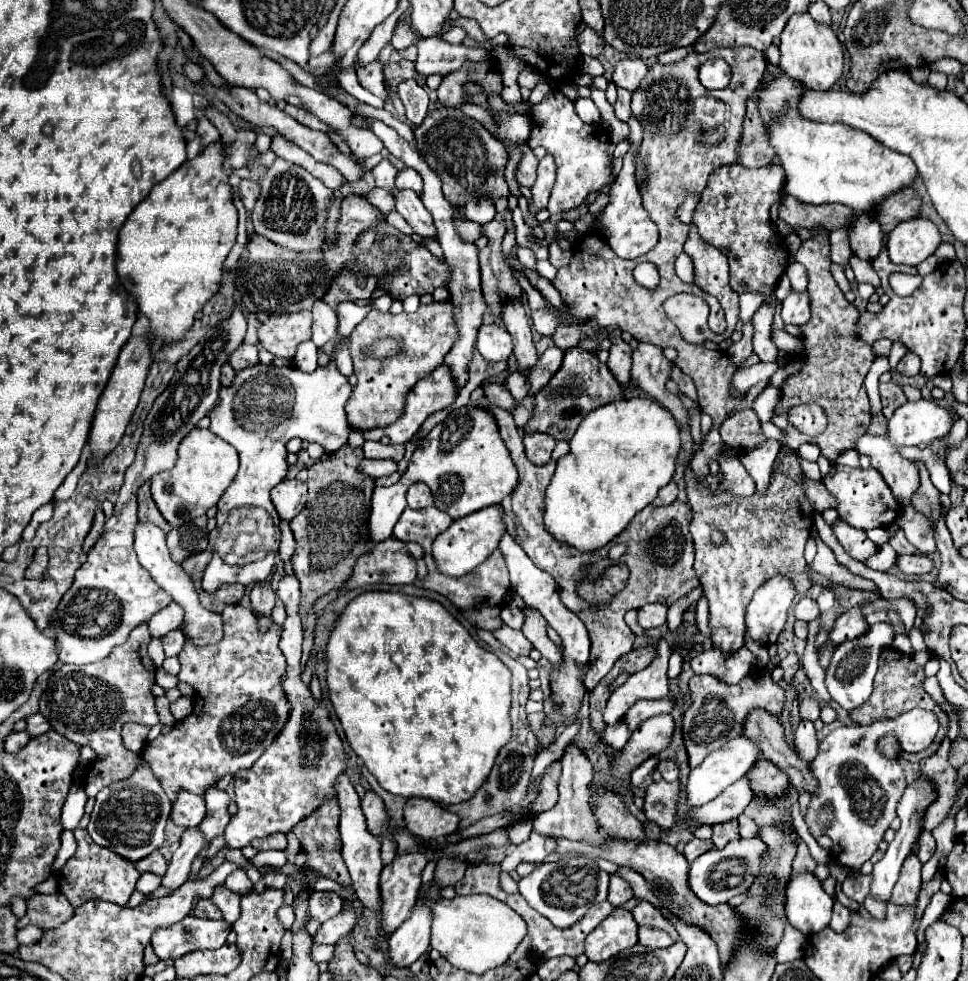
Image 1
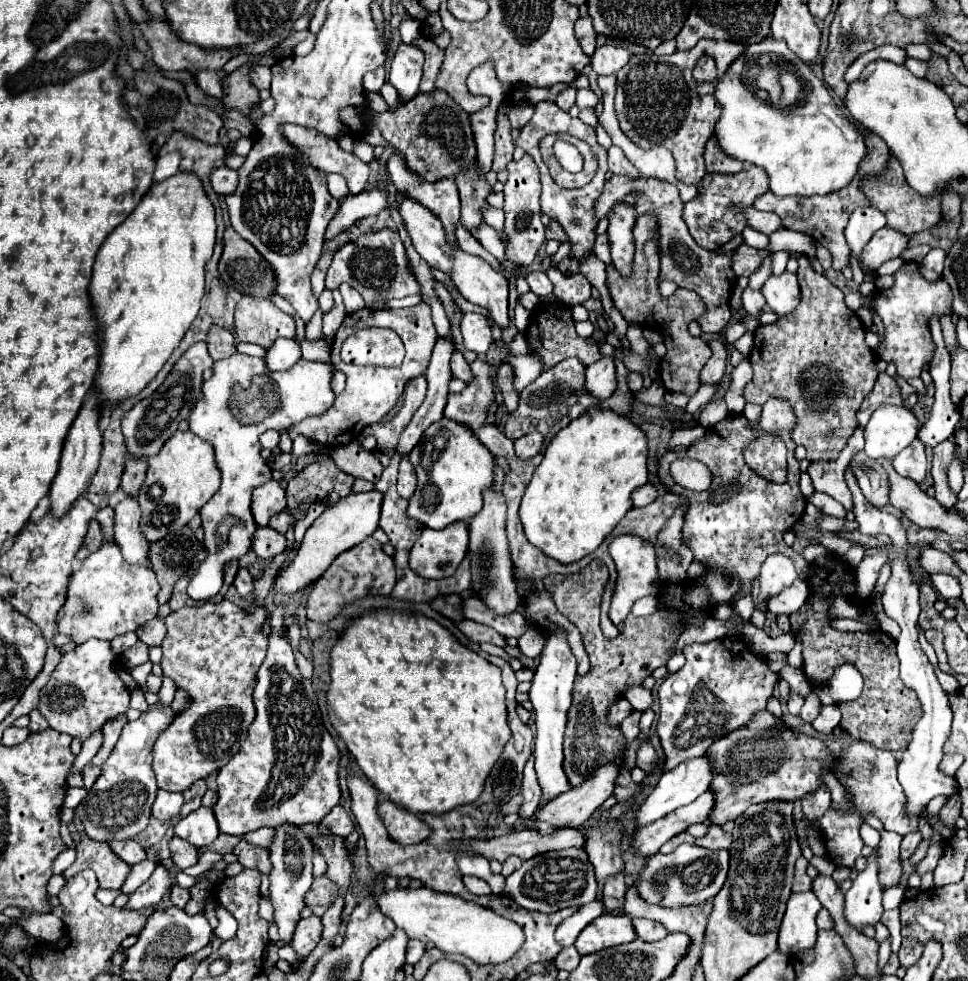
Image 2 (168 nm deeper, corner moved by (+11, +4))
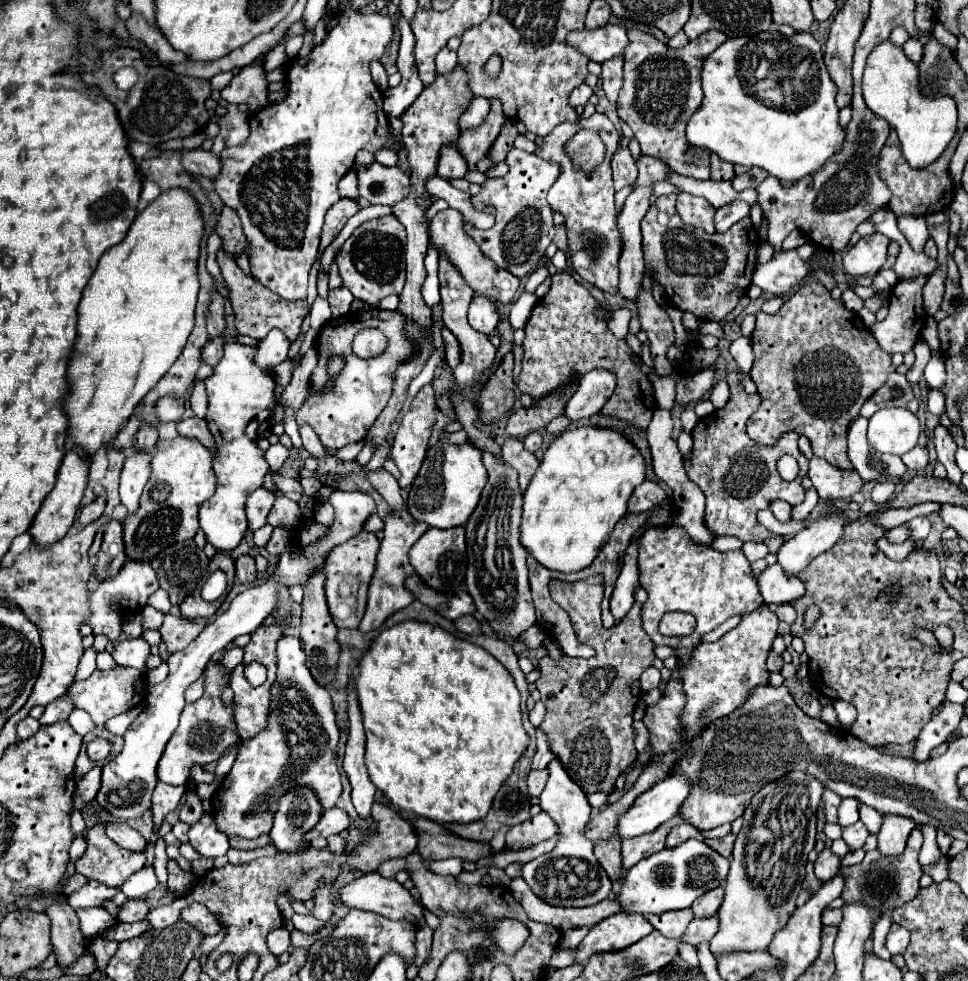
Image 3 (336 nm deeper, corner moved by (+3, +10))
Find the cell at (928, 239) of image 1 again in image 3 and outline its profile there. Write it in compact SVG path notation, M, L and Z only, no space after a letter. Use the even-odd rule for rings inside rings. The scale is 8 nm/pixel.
M872 234L860 238L846 254L844 254L844 270L850 276L876 276L878 270L888 260L888 244L890 238L884 234Z

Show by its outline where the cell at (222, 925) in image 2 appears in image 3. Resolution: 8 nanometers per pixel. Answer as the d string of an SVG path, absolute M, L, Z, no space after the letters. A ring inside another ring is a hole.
M222 928L216 936L206 936L206 938L202 940L202 944L198 946L198 950L196 950L196 954L194 954L194 956L196 956L196 958L200 958L202 954L210 954L210 952L212 952L220 942L222 942L222 938L224 938L224 936L226 936L224 928Z

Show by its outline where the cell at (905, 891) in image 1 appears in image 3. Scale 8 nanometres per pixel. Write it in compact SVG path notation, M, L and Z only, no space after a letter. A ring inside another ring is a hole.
M884 816L884 824L878 832L878 852L886 858L900 856L914 828L916 828L914 820L906 820L902 816Z

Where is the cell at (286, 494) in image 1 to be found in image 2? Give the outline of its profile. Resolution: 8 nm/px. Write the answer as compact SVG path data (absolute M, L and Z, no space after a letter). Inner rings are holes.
M270 480L254 490L252 516L256 526L266 526L270 516L274 516L276 512L282 512L284 508L286 508L286 492L276 480Z

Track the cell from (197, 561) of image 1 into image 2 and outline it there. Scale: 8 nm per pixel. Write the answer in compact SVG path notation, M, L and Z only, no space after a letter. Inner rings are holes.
M184 578L178 582L178 586L174 588L174 594L172 594L172 598L170 598L170 608L172 610L178 610L178 608L182 608L182 606L200 606L200 602L194 602L188 594L186 594L186 582L184 582Z

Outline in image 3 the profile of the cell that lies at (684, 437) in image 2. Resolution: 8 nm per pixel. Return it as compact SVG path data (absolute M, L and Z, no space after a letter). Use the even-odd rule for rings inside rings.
M656 409L654 411L652 422L648 426L648 442L652 450L652 462L654 462L654 474L666 482L672 490L674 496L674 520L672 528L684 528L688 538L698 544L698 546L710 546L714 536L706 532L706 526L702 524L702 512L704 512L704 496L702 490L688 478L686 470L683 467L683 459L679 454L677 441L672 438L672 416L671 412L665 409Z

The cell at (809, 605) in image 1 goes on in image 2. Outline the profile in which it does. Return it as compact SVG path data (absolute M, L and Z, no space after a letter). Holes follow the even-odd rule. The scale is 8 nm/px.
M798 578L798 580L794 580L794 584L790 588L782 590L782 594L778 594L774 598L768 598L766 606L776 616L778 614L794 614L794 612L798 612L802 608L808 594L810 594L810 590L808 590L806 580Z

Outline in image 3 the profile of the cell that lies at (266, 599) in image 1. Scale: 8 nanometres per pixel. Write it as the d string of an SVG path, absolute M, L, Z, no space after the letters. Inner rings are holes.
M240 556L236 558L236 576L242 584L252 584L256 578L258 578L258 572L256 572L256 564L254 564L254 558L252 556Z

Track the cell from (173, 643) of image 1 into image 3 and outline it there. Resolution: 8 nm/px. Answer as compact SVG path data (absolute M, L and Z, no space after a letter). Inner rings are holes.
M146 606L142 608L142 628L144 630L158 630L164 622L164 612L152 608L152 606Z

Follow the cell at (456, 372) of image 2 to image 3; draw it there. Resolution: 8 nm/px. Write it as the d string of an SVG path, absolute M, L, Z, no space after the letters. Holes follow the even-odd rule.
M448 328L442 330L442 336L444 336L444 344L446 344L446 362L450 364L450 368L456 368L460 364L460 344L458 344L456 336L448 332Z

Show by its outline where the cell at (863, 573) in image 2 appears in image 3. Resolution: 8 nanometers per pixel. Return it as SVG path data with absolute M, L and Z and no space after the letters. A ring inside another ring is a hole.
M902 524L902 526L898 526L898 528L892 528L892 530L888 530L886 538L888 538L888 542L890 542L890 544L902 544L902 542L908 538L906 524Z

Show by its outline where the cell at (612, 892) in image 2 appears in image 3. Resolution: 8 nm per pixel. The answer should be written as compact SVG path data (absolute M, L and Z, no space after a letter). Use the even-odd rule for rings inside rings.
M598 842L594 844L594 856L598 858L600 866L606 870L612 882L622 878L622 854L620 854L620 842Z

